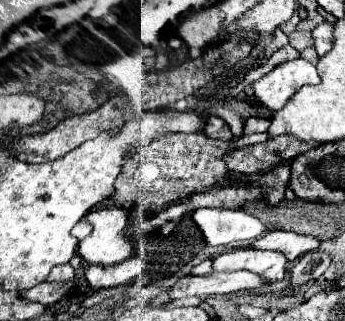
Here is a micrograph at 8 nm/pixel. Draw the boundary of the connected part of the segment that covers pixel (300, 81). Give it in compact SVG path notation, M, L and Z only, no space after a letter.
M304 58L288 60L254 82L254 96L272 112L280 110L288 98L306 84L318 84L316 66Z

